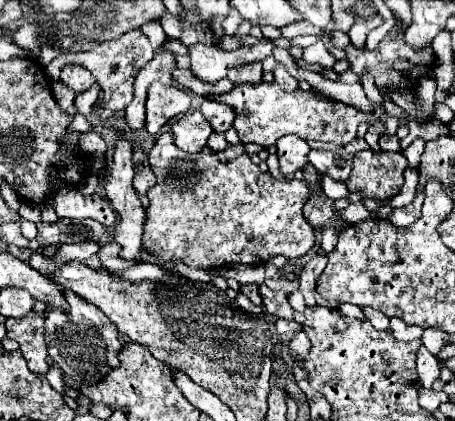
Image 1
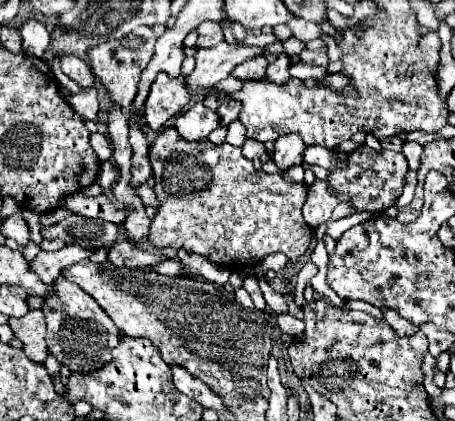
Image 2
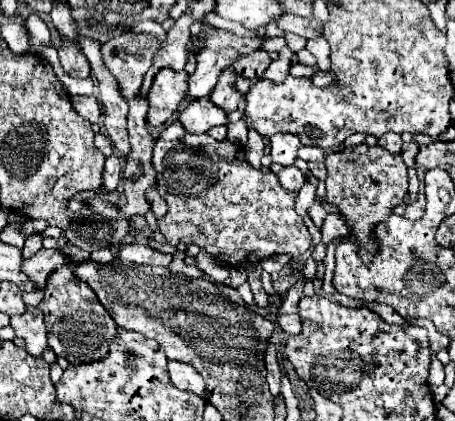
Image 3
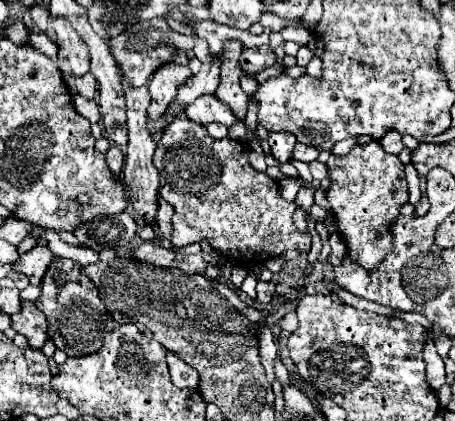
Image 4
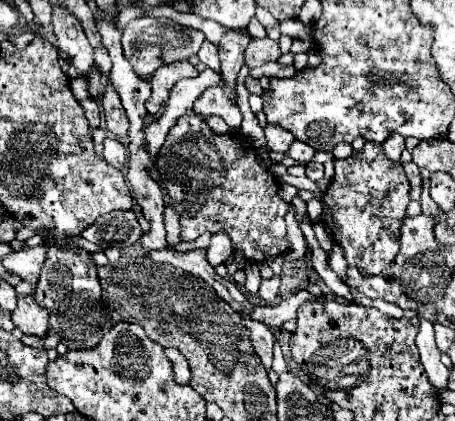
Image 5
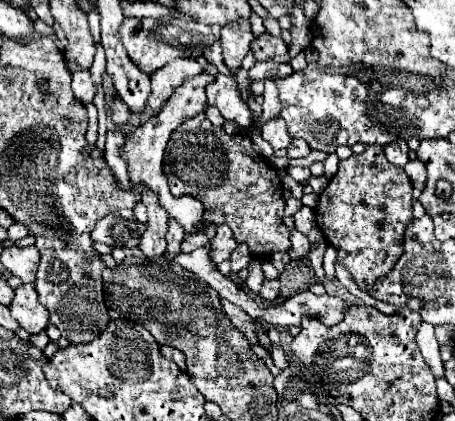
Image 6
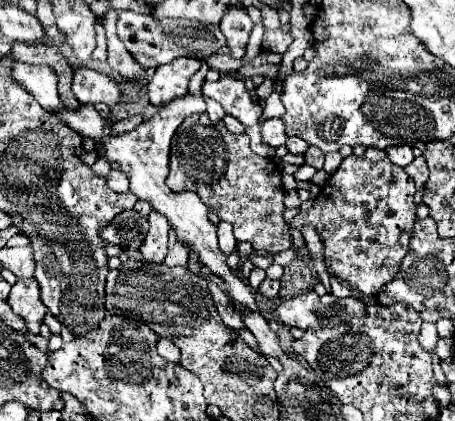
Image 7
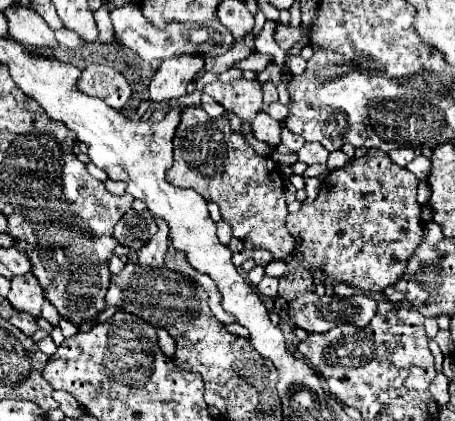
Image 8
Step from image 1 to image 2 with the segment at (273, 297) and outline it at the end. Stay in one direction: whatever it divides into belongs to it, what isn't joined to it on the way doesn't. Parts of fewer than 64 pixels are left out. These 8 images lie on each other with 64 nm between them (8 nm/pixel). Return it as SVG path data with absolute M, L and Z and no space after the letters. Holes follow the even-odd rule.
M260 278L260 288L262 288L262 294L264 294L264 298L266 298L266 304L274 310L274 312L286 312L286 302L284 302L284 298L282 298L282 294L278 294L278 292L274 292L272 288L270 288L270 284L268 284L268 280L266 278Z

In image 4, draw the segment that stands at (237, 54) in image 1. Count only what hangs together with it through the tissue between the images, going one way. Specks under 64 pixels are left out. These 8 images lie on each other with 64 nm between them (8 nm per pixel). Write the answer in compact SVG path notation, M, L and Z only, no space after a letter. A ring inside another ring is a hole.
M218 56L218 64L214 64L214 66L202 64L202 70L198 74L190 76L184 84L178 86L178 90L176 90L176 102L186 108L198 96L216 92L216 88L218 88L218 72L220 72L220 56Z

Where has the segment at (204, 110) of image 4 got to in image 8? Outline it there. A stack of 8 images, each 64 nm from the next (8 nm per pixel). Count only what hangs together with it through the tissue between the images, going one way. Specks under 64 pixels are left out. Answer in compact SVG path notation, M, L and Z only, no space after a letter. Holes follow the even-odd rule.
M240 78L236 82L212 82L204 86L204 94L212 96L226 110L232 110L242 120L250 122L254 112L262 110L262 82L258 78L246 80Z

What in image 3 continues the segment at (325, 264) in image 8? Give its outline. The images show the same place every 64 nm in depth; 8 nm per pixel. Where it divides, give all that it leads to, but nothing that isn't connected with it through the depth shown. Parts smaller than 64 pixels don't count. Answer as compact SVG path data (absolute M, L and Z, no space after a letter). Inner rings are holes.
M366 144L346 148L344 152L334 152L326 156L324 164L328 168L326 200L336 206L344 218L348 232L356 242L356 254L364 264L370 264L380 250L380 240L374 236L376 226L384 222L396 206L404 204L408 194L406 164L402 162L400 154L390 154L382 146Z

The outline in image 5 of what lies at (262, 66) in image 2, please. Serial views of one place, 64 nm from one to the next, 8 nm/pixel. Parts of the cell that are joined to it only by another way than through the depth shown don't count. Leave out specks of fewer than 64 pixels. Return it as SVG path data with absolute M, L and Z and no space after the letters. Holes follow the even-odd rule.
M262 38L262 40L252 40L246 48L246 54L244 54L244 62L248 68L256 68L256 66L262 66L264 62L270 62L270 60L278 60L280 58L280 42L278 40L272 40L272 38Z

